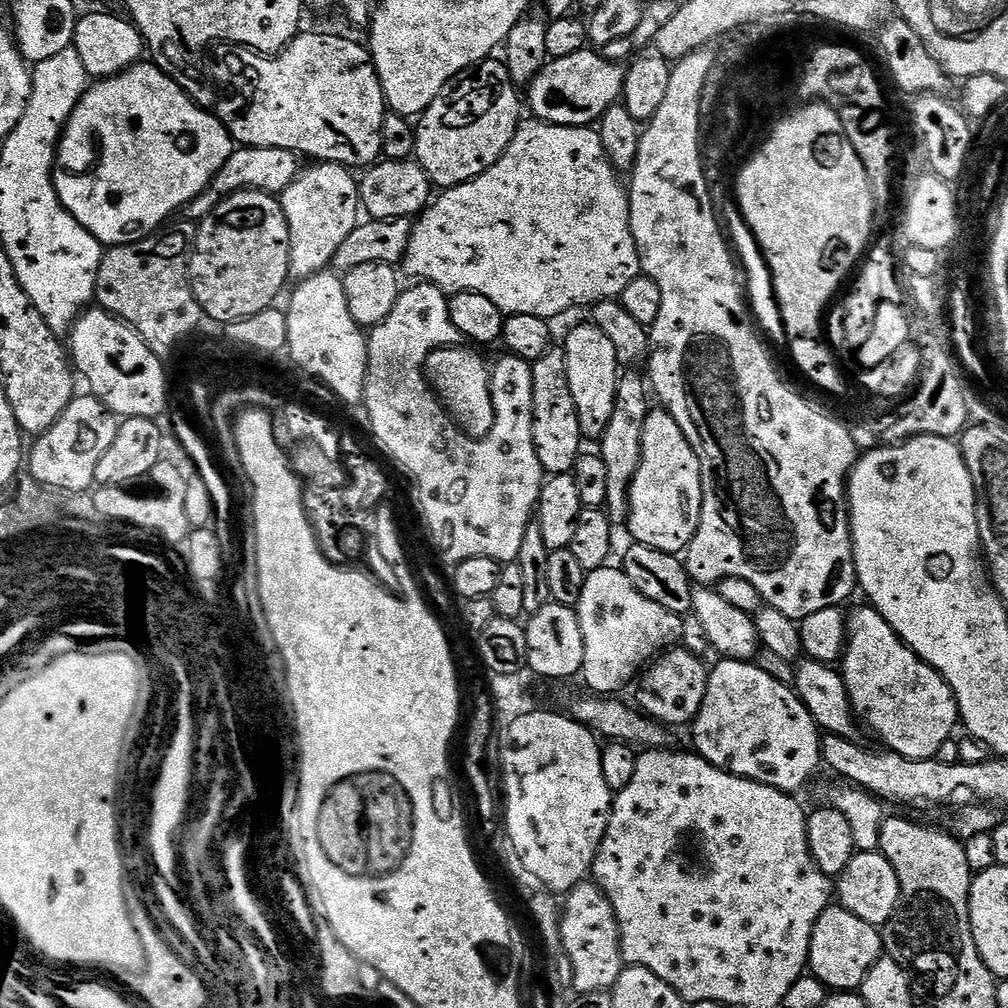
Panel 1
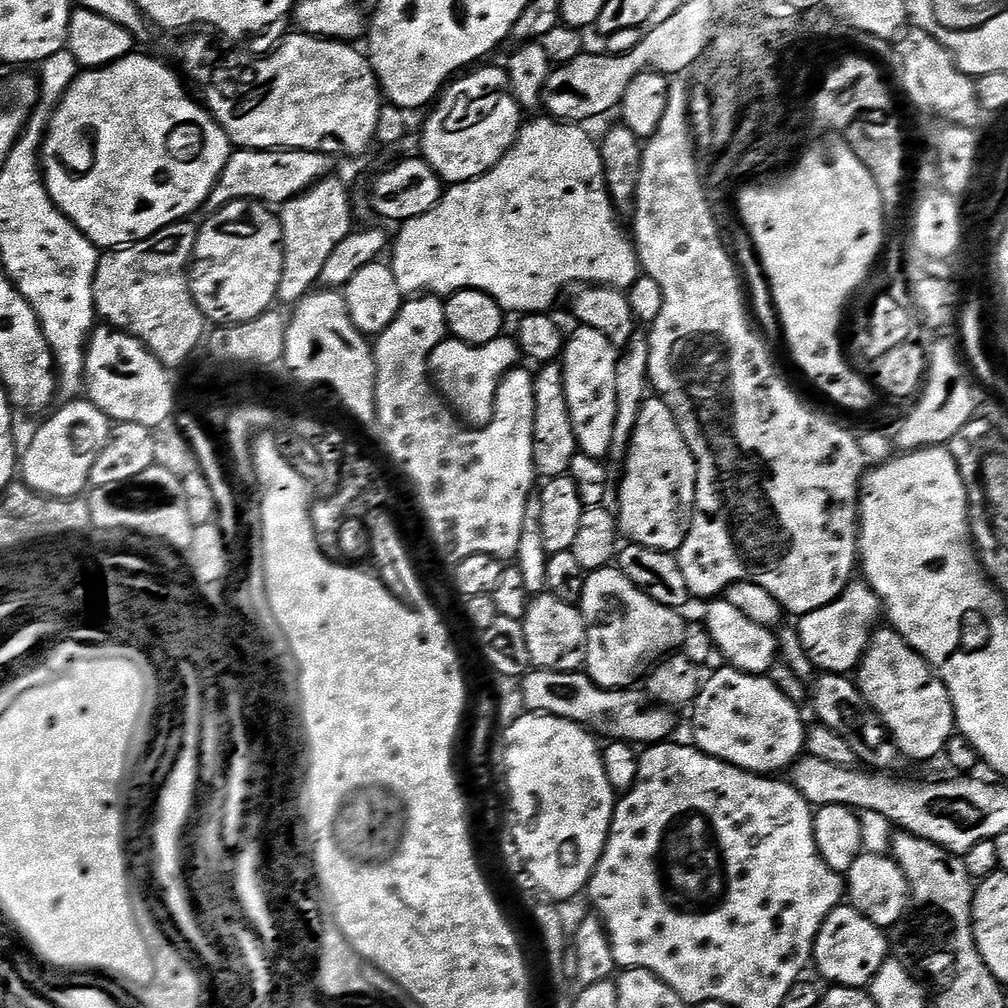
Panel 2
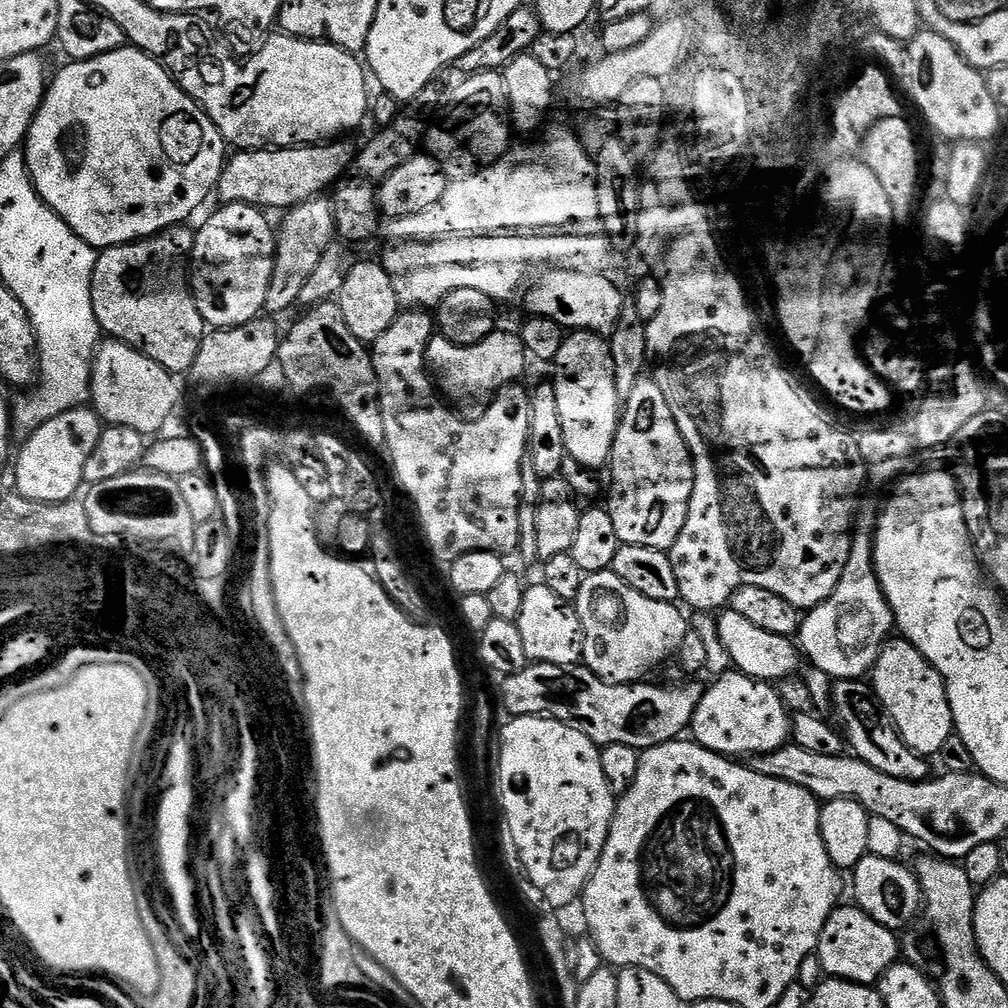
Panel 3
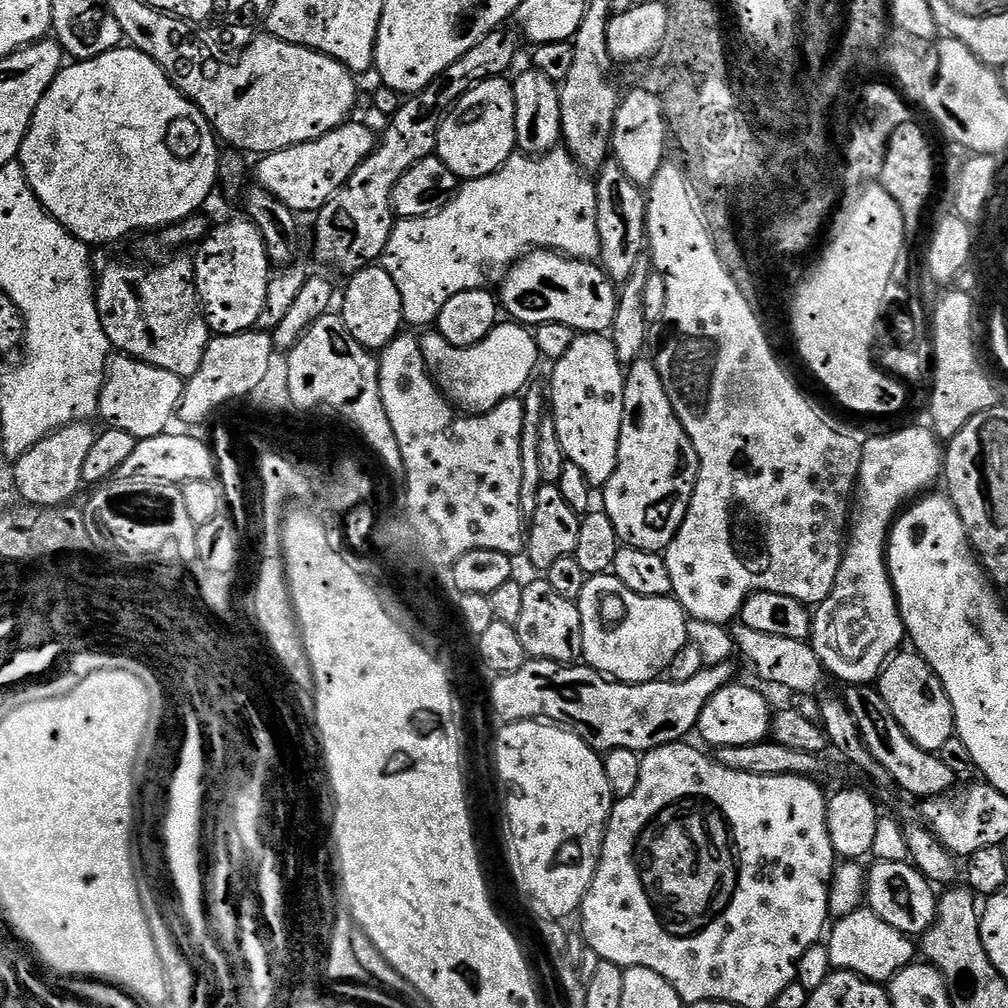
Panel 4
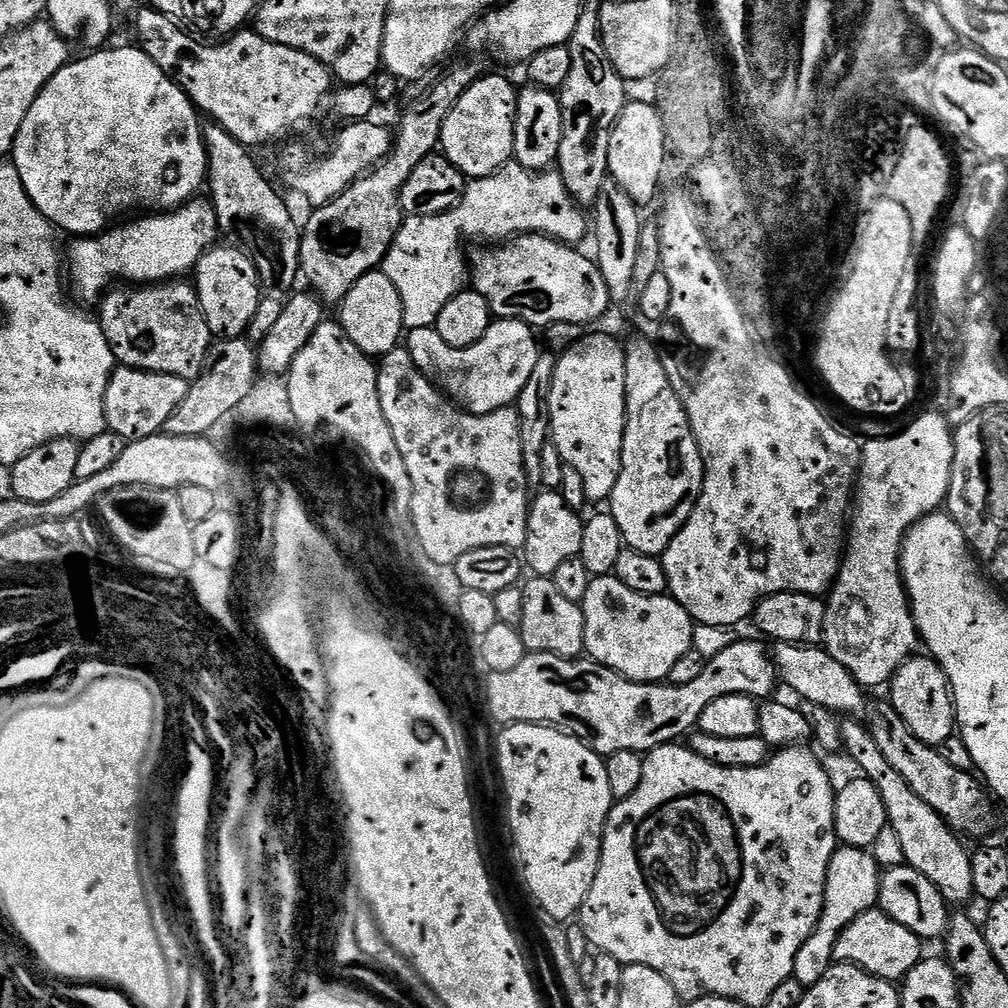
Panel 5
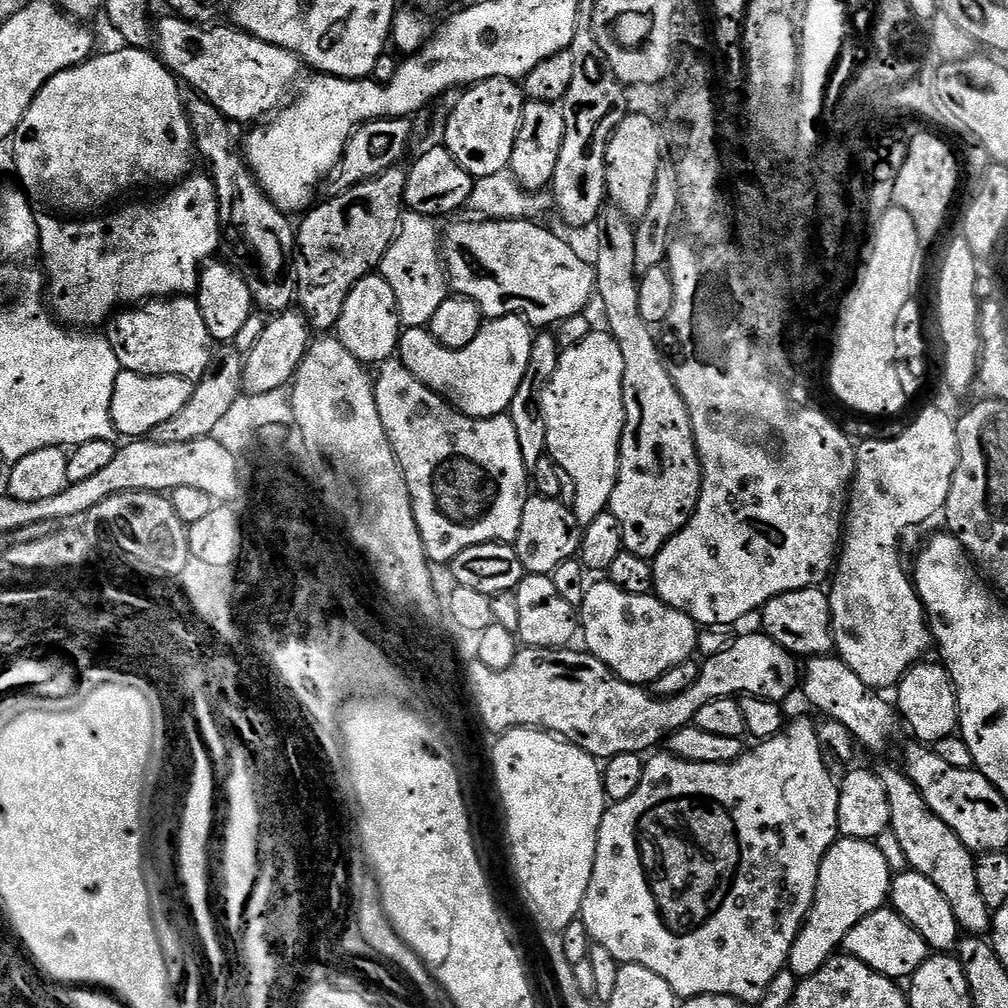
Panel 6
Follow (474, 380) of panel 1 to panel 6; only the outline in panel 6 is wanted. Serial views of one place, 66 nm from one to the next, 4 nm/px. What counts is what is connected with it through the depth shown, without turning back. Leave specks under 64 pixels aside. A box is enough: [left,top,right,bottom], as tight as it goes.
[398,316,534,420]

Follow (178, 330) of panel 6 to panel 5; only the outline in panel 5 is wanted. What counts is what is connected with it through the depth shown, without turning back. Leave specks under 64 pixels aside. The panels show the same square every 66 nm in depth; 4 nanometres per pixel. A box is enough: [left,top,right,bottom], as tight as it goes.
[98,278,214,382]

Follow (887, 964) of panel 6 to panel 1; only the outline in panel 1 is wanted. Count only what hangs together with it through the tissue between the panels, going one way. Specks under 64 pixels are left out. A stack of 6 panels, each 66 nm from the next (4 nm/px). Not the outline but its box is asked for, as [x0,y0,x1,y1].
[808,906,885,993]

